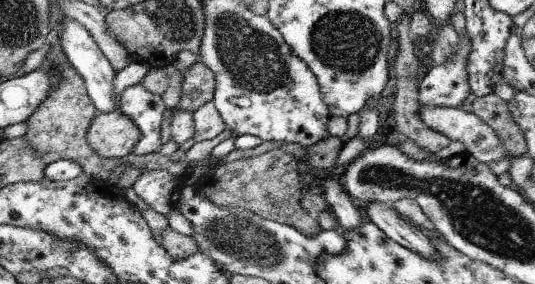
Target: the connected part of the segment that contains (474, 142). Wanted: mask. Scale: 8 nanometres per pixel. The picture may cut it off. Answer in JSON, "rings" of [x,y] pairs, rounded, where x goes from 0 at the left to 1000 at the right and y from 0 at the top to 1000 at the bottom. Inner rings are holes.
{"rings":[[[781,373],[779,408],[798,451],[836,479],[843,500],[862,500],[869,514],[873,542],[880,542],[892,570],[912,581],[950,553],[933,486],[925,479],[925,465],[918,451],[910,451],[910,437],[903,437],[895,412],[865,377],[806,373],[806,380],[794,380],[794,373]]]}

